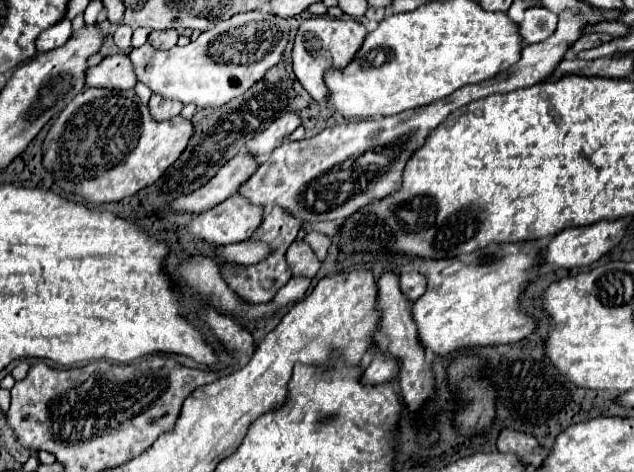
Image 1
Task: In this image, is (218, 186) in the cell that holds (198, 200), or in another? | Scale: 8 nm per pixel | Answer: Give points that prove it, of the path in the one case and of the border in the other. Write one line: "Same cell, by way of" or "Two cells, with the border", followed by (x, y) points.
Same cell, by way of (210, 197)

